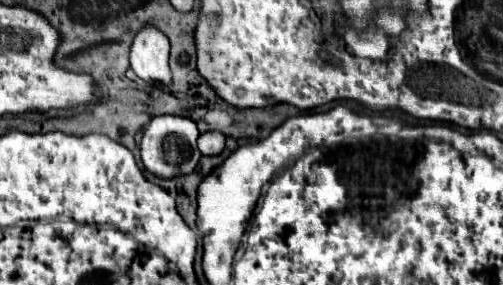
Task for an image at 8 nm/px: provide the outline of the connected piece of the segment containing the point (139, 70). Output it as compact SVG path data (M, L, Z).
M145 24L131 44L131 68L149 84L171 84L169 38L155 26Z

